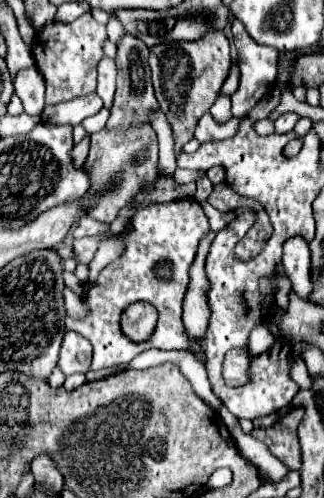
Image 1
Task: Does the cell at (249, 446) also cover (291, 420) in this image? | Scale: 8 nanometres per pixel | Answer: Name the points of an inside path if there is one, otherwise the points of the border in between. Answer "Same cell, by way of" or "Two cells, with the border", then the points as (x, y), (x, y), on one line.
Two cells, with the border (251, 434), (260, 441), (264, 441), (268, 451), (291, 470)

